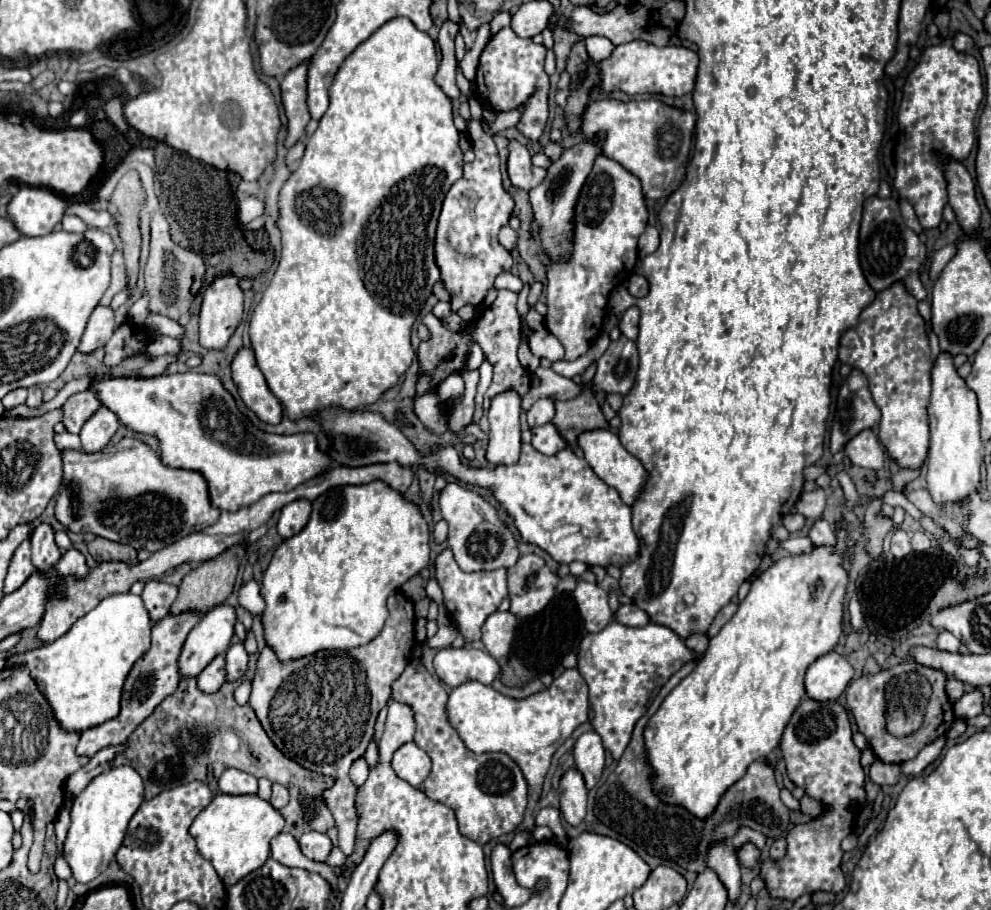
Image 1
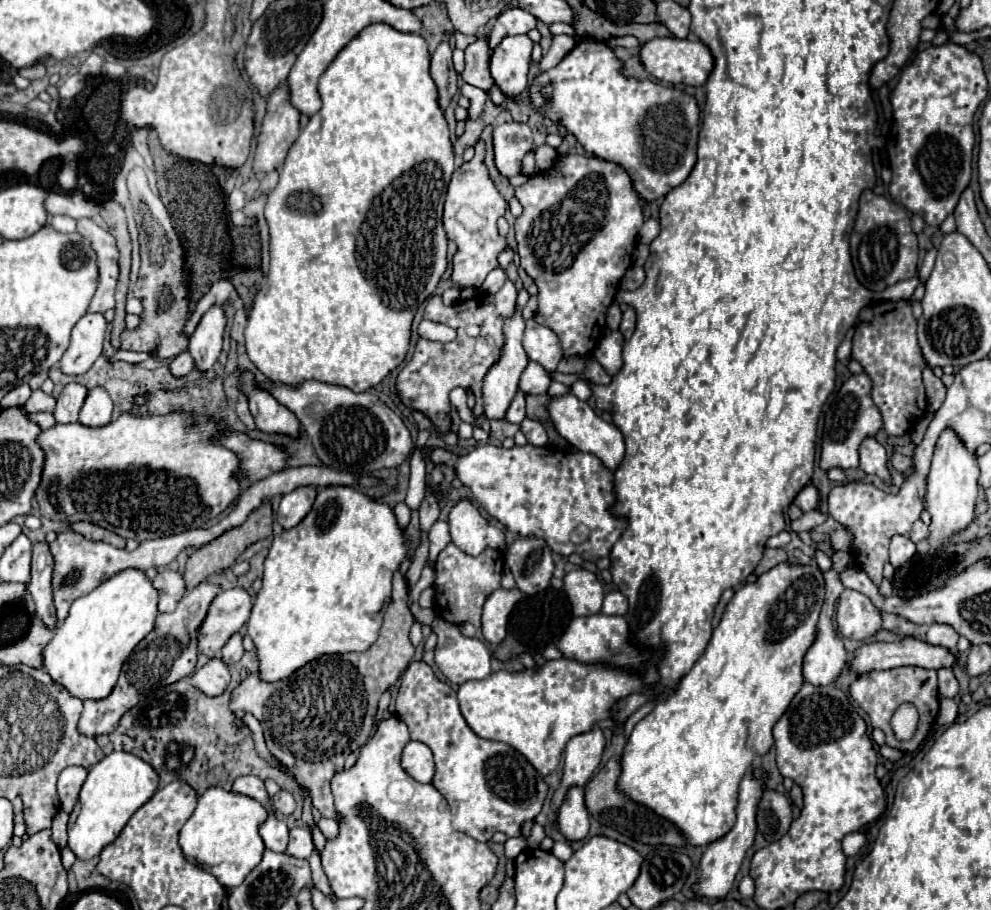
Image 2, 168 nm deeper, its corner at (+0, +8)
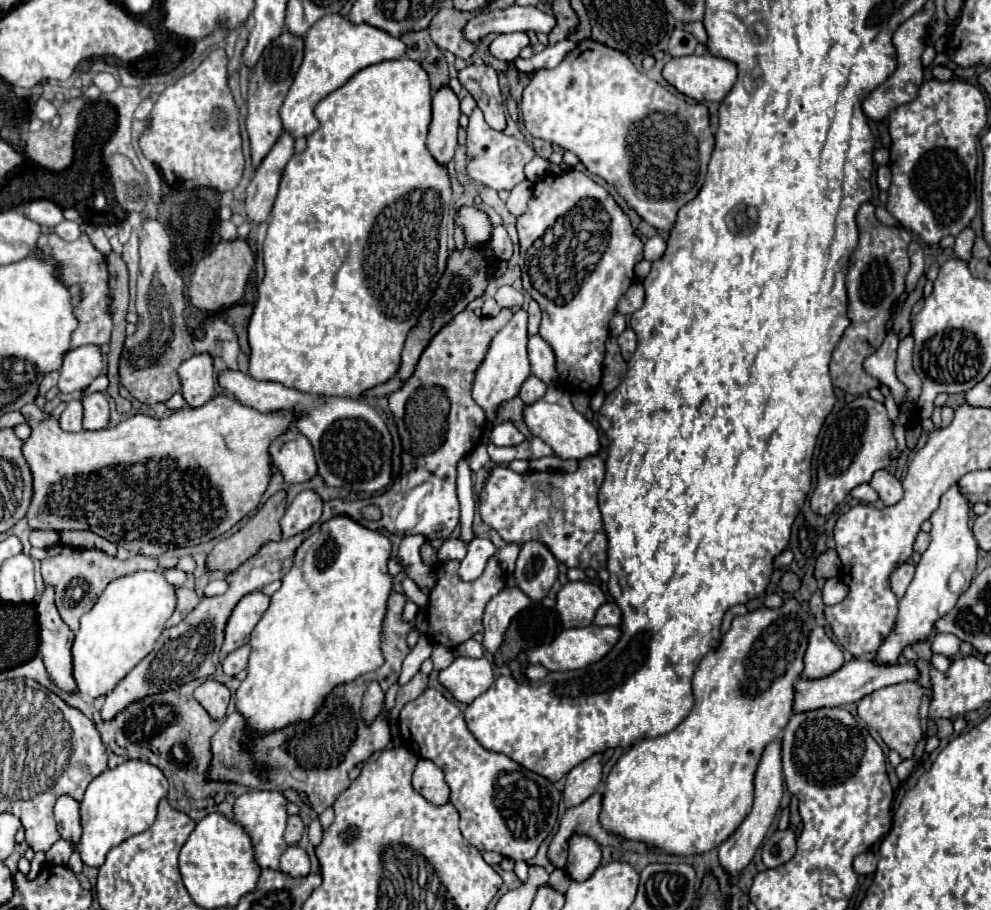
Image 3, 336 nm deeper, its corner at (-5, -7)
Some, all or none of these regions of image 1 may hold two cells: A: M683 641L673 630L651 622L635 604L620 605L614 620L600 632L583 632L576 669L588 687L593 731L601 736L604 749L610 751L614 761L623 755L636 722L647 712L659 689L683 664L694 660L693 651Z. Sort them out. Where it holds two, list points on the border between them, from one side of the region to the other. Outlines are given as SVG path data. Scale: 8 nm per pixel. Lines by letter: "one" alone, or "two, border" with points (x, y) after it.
A: two, border (614, 619), (631, 626), (645, 625), (650, 621)

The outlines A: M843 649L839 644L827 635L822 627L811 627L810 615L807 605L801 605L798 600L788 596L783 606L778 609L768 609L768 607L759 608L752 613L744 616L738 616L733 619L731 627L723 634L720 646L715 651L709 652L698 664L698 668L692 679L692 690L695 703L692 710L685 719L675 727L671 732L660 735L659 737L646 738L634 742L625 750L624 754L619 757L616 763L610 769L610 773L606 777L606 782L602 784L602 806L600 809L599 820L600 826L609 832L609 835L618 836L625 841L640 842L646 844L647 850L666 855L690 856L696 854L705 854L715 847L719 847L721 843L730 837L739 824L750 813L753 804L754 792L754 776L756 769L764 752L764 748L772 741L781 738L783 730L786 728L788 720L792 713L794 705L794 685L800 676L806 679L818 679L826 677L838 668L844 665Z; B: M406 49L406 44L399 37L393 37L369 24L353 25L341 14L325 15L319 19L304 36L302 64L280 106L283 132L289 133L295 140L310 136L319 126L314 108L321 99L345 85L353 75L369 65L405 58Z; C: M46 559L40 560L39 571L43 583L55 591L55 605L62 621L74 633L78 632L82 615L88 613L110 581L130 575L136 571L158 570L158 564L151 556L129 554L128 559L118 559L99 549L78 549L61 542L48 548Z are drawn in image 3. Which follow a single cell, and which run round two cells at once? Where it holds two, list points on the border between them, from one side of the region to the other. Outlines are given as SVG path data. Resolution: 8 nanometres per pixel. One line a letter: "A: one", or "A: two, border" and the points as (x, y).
A: two, border (811, 627), (807, 634), (807, 644), (803, 652), (801, 675)
B: one
C: one

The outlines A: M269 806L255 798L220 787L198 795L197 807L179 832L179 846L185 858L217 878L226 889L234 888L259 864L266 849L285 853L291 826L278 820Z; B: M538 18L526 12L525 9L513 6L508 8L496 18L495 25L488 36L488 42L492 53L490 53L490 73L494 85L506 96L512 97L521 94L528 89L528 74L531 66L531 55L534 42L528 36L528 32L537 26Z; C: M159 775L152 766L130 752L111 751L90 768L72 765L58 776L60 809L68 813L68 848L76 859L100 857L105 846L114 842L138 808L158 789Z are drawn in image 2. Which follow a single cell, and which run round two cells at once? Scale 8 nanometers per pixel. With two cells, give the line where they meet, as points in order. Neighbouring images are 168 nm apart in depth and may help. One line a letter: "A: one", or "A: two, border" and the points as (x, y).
A: two, border (271, 813), (258, 828), (258, 833), (266, 848)
B: two, border (527, 34), (505, 35), (493, 49)
C: two, border (88, 768), (77, 800), (70, 813)

